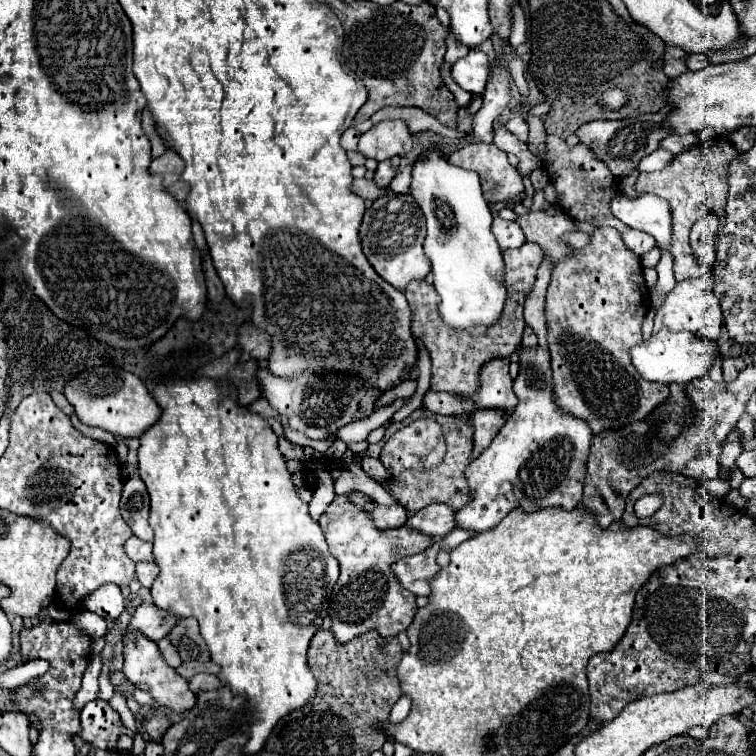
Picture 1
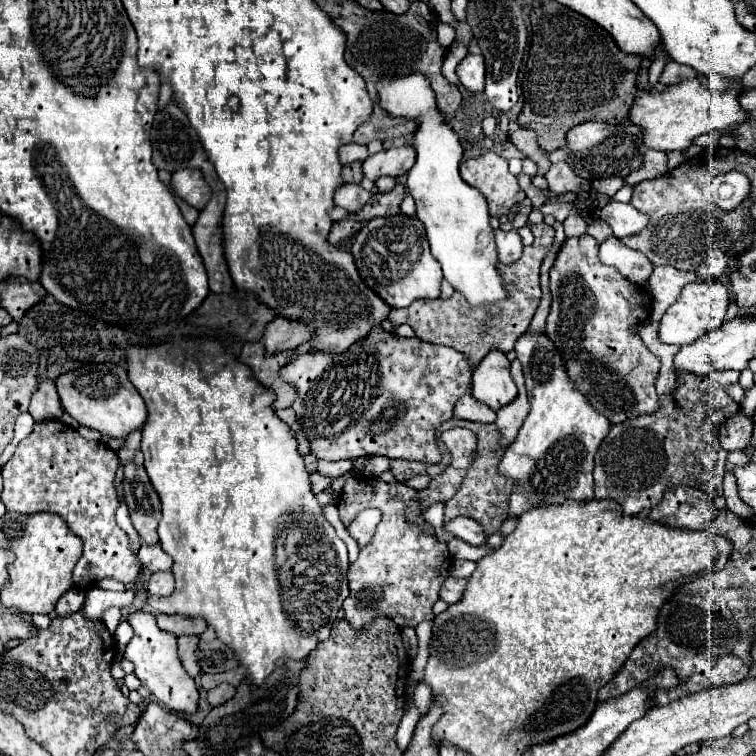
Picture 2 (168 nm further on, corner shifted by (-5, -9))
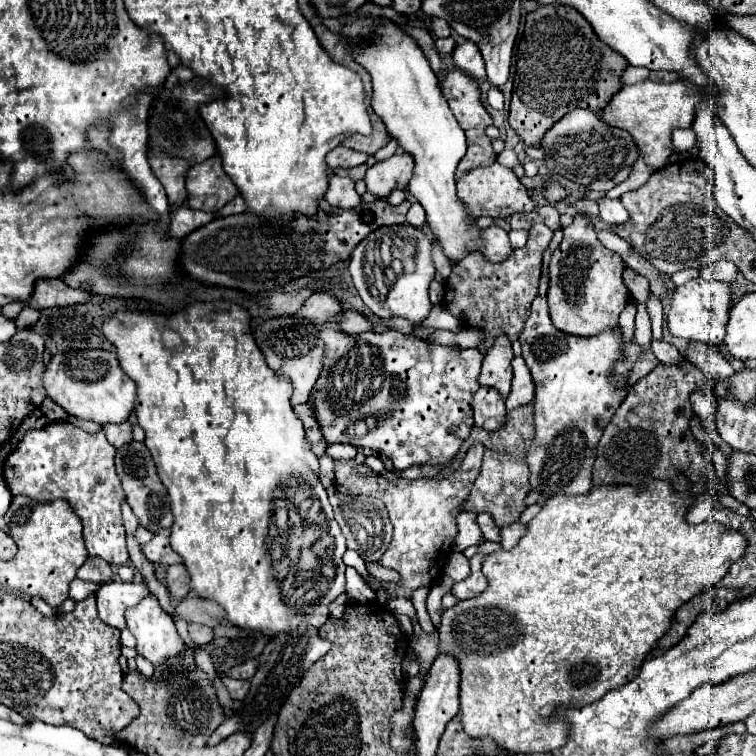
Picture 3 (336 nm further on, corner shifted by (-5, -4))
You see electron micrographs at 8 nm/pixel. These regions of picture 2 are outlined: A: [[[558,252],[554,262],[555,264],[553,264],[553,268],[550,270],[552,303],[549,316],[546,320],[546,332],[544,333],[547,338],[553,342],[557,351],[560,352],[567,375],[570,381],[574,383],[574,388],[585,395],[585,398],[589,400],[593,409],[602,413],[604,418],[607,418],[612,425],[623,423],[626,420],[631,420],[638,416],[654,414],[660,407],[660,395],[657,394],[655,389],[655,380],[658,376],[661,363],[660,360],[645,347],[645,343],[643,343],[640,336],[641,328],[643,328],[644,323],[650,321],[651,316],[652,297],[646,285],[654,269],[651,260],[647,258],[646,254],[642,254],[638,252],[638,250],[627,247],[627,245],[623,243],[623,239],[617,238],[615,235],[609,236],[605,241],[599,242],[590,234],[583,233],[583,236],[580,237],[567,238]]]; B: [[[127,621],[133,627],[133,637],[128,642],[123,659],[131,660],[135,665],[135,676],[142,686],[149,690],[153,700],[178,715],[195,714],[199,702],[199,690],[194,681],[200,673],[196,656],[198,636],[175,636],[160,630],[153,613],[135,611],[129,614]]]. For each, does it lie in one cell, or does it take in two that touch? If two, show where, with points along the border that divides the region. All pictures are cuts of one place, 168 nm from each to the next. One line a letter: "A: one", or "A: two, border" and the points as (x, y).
A: two, border (600, 242), (597, 254), (605, 264), (616, 267), (628, 279), (646, 287)
B: two, border (177, 636), (177, 653), (182, 668), (190, 677), (194, 678)

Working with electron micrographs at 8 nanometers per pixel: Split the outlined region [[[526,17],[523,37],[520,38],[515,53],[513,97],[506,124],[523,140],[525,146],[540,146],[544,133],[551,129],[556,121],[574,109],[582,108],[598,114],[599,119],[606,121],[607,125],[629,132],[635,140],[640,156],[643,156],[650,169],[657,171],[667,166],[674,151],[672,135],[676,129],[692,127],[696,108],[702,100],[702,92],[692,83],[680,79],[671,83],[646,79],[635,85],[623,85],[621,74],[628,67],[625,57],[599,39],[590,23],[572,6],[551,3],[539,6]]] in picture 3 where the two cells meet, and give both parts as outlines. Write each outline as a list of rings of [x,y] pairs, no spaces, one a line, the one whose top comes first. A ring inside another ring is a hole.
[[[551,3],[539,6],[526,15],[523,37],[520,38],[515,53],[513,94],[507,126],[523,140],[525,146],[540,146],[542,137],[551,126],[567,116],[574,109],[587,109],[595,114],[606,108],[615,93],[624,87],[621,74],[628,67],[623,55],[611,49],[591,28],[590,23],[574,7]]]
[[[646,79],[635,85],[624,85],[610,99],[606,108],[598,112],[598,116],[599,119],[606,121],[607,125],[629,132],[645,164],[653,171],[657,171],[669,164],[669,157],[674,151],[672,135],[676,129],[692,127],[695,111],[701,100],[702,92],[685,80],[663,83]]]

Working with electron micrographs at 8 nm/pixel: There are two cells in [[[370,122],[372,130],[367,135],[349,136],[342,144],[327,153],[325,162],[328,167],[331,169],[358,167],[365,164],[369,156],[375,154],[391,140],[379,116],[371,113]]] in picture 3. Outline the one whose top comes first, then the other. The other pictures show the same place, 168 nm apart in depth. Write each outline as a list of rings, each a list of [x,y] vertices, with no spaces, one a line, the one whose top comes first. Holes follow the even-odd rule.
[[[371,113],[370,122],[372,130],[367,135],[349,136],[347,140],[342,142],[342,145],[370,156],[375,154],[378,149],[381,149],[391,140],[391,136],[385,130],[385,125],[381,122],[381,118],[375,113]]]
[[[340,144],[327,153],[325,162],[327,162],[327,166],[331,169],[341,167],[343,169],[352,169],[352,167],[365,164],[369,156],[360,151],[353,151],[353,149],[349,149]]]

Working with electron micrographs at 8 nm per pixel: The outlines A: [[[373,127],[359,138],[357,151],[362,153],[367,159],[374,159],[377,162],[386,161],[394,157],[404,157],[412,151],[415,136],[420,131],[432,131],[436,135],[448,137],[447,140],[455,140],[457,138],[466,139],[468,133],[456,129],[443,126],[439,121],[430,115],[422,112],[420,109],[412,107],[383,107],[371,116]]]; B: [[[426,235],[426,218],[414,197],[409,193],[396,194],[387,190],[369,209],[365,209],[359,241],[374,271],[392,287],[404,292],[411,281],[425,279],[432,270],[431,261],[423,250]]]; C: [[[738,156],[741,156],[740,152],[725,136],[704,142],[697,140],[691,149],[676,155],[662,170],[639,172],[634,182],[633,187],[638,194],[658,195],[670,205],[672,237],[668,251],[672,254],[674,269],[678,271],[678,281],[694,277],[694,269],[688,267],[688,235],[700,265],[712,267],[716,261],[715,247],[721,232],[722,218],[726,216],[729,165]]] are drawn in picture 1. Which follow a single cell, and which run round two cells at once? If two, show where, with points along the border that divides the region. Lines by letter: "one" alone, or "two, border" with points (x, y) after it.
A: two, border (374, 126), (384, 119), (400, 119), (414, 136)
B: one
C: two, border (721, 219), (714, 213), (705, 214), (691, 227), (690, 234)

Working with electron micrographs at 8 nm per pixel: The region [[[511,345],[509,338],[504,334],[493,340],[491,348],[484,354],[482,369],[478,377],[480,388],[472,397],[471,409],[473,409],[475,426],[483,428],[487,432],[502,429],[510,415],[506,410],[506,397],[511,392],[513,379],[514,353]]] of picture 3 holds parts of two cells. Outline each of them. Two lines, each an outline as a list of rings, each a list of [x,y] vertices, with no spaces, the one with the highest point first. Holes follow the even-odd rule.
[[[499,335],[484,354],[482,369],[478,377],[480,386],[494,388],[504,398],[509,396],[512,388],[514,353],[512,343],[506,335]]]
[[[480,386],[472,397],[471,409],[475,426],[487,432],[502,429],[507,423],[509,412],[506,410],[506,398],[499,391],[487,386]]]

